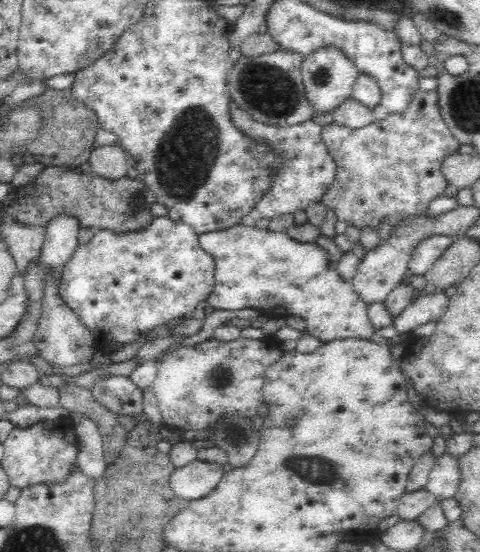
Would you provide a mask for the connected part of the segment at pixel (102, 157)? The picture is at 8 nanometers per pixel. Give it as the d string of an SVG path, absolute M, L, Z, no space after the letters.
M119 144L96 147L91 151L88 162L91 165L91 175L111 181L127 176L130 167L127 164L127 153Z

